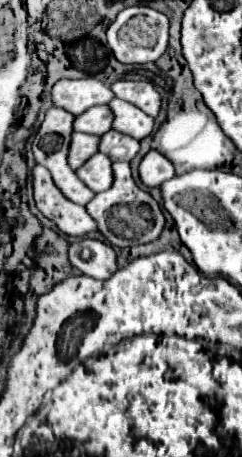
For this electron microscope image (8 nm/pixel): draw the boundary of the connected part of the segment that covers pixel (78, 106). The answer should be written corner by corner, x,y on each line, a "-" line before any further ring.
84,77
84,79
62,79
52,87
52,99
56,107
66,109
72,115
80,115
86,109
110,103
114,99
114,91
98,79

